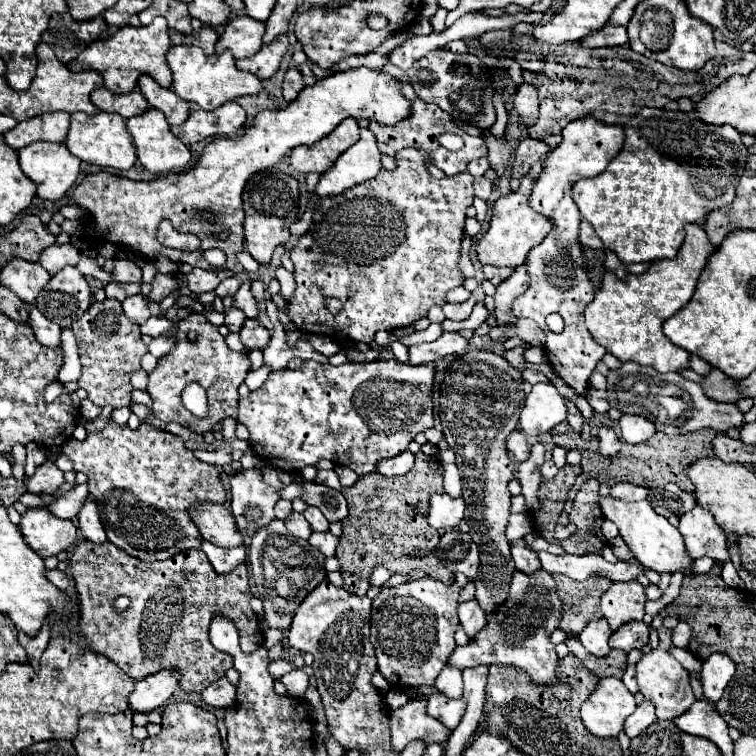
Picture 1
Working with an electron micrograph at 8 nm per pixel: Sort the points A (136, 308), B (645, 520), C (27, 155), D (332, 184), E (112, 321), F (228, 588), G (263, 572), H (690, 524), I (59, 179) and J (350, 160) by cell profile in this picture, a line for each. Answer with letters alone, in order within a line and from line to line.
A
B
C I
D J
E
F
G
H

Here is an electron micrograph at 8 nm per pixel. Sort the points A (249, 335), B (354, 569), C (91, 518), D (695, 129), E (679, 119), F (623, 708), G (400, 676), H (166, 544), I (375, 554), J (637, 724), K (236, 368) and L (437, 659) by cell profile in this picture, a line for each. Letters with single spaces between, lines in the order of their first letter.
A
B I
C
D E
F
G L
H
J
K

